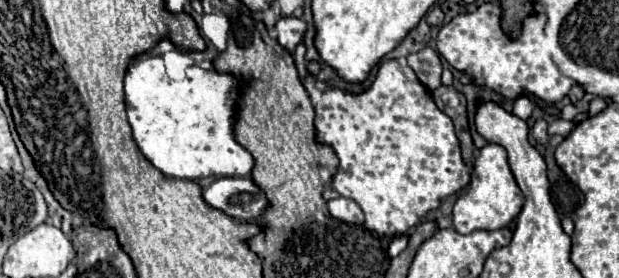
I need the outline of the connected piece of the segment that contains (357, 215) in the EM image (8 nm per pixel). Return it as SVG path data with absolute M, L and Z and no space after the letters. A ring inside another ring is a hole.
M338 197L338 199L330 199L328 201L328 209L330 209L330 215L344 221L344 223L356 223L356 225L362 225L364 223L364 213L360 209L360 205L352 199L346 199L346 197Z

